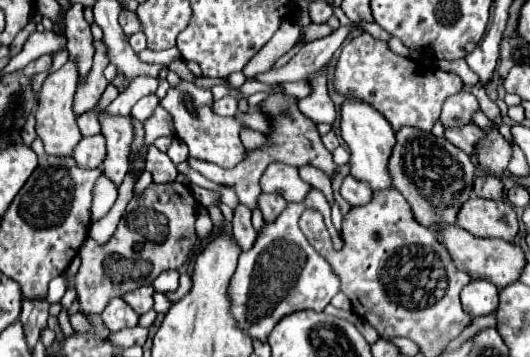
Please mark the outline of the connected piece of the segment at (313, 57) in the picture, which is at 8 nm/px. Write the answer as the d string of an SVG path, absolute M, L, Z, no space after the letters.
M370 21L370 23L358 23L358 25L342 25L340 29L336 29L334 33L330 33L326 37L306 43L300 49L300 53L288 65L280 67L280 69L266 71L266 73L262 73L262 75L258 75L254 79L262 81L262 83L270 83L270 85L272 83L282 83L282 81L308 79L312 73L316 73L318 69L322 69L332 59L332 55L340 49L340 45L346 41L346 37L348 37L348 33L352 29L368 31L370 35L376 35L382 41L390 39L390 35L384 33L374 21Z

